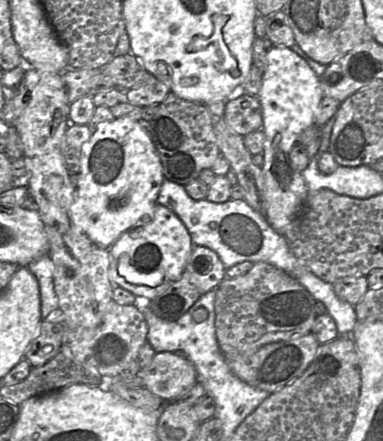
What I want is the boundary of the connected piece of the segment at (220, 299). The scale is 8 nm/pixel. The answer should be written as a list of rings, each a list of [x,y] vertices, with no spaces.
[[[254,263],[243,276],[225,278],[215,289],[215,328],[216,339],[224,356],[226,354],[243,354],[258,348],[311,332],[316,316],[316,300],[297,280],[283,270],[265,263]]]

